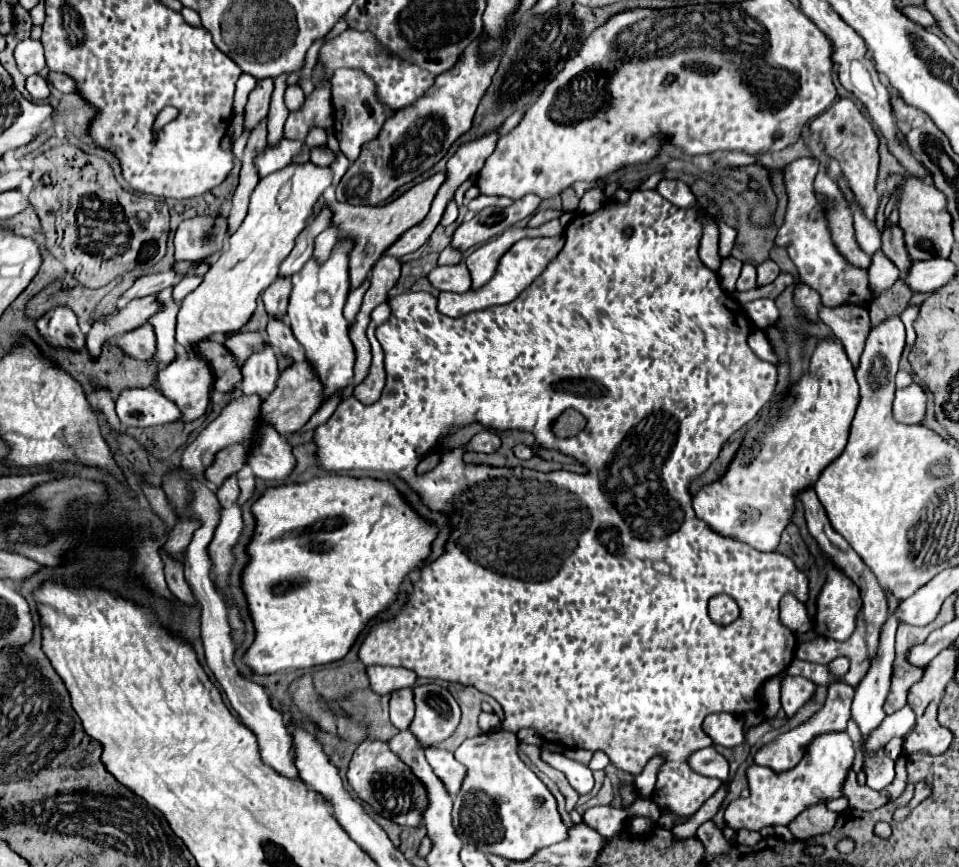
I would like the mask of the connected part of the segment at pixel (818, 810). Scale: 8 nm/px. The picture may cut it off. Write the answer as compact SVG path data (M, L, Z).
M814 805L812 809L806 809L802 817L796 817L788 829L798 839L810 839L816 835L824 835L833 829L839 814L826 809L826 805Z

